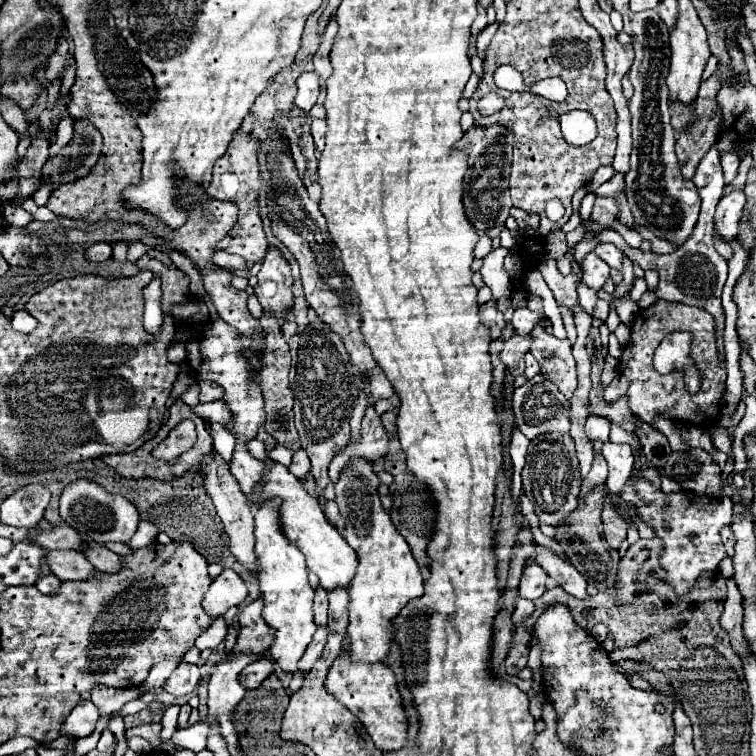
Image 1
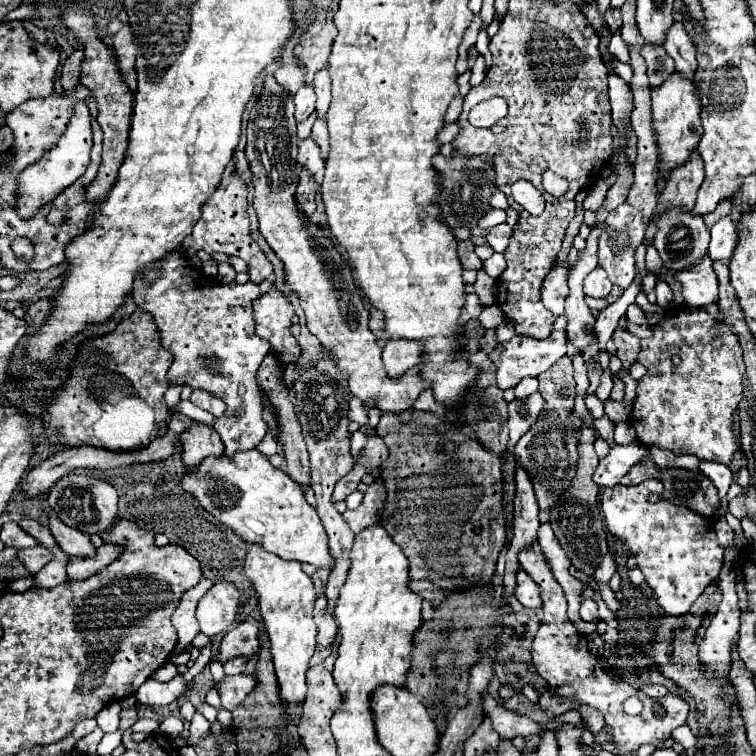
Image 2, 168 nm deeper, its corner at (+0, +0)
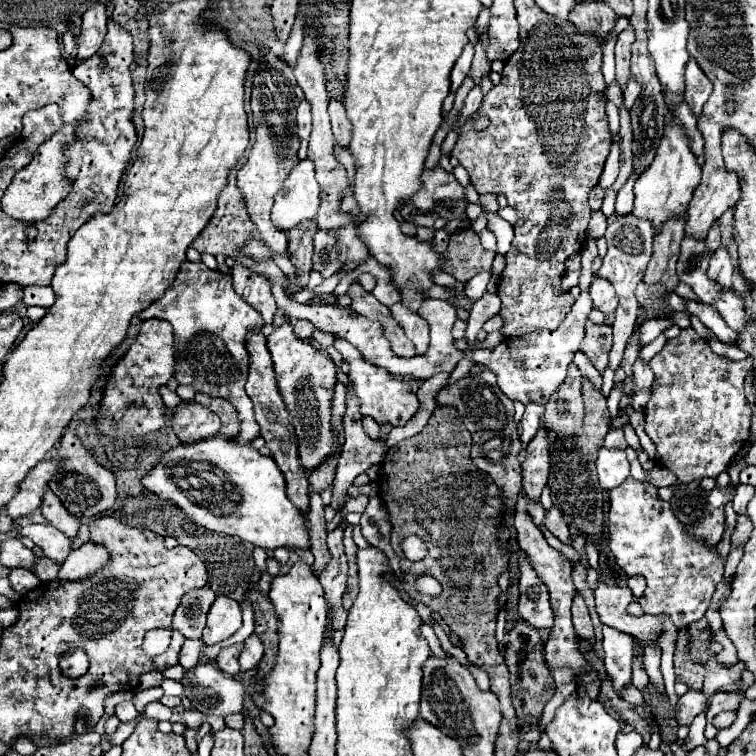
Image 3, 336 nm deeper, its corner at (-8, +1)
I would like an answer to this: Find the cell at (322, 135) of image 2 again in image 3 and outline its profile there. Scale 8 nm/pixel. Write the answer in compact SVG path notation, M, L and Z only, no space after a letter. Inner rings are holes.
M334 144L334 158L348 170L348 178L350 178L350 186L352 186L352 176L354 176L354 164L352 164L352 156L348 152L348 148L342 148L338 144Z

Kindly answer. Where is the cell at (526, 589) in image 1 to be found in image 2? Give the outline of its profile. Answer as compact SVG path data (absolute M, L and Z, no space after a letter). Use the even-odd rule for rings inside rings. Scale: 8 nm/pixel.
M518 571L516 573L516 583L518 583L518 587L516 587L516 599L524 605L524 607L528 607L528 609L540 609L542 607L542 599L540 599L540 591L538 591L538 585L528 577L528 573L526 571Z

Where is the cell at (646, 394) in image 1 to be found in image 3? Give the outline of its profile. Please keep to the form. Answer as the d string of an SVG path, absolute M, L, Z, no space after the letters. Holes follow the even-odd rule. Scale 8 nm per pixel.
M684 328L678 338L668 340L666 346L652 358L650 368L652 368L652 372L656 374L656 382L654 382L654 386L652 386L652 396L650 396L648 404L646 404L644 416L646 416L646 434L648 434L650 440L656 444L656 462L662 464L662 466L666 466L668 470L672 470L680 482L692 482L692 480L706 478L706 476L716 478L720 472L728 470L732 458L740 452L740 448L746 444L746 440L748 440L748 436L750 436L750 408L748 408L746 396L744 396L744 378L746 378L748 370L752 368L752 358L748 356L746 360L734 362L734 360L730 360L730 358L718 356L718 354L714 354L714 352L710 350L710 344L708 344L706 340L702 340L692 328Z

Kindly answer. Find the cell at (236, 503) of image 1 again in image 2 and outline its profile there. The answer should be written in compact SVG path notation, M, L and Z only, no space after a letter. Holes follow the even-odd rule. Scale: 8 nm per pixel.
M196 423L192 425L192 429L186 429L180 435L180 441L182 441L182 463L188 469L196 469L200 461L206 459L208 455L216 457L224 455L224 445L212 425Z

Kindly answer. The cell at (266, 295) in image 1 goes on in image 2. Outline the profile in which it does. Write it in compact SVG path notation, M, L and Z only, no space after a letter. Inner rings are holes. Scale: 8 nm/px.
M272 287L264 297L254 303L256 335L264 337L270 343L272 353L280 357L282 369L296 365L296 357L302 351L294 335L290 333L292 315L294 307L276 287Z

